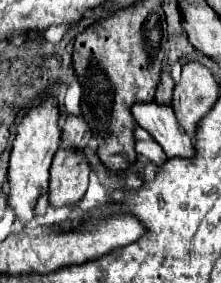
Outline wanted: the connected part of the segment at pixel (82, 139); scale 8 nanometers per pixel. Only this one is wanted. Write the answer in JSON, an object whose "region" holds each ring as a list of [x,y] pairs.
{"region":[[[76,115],[66,117],[64,127],[62,127],[62,143],[66,147],[82,151],[88,145],[90,137],[92,137],[90,127],[86,125],[86,121],[82,117],[76,117]]]}

